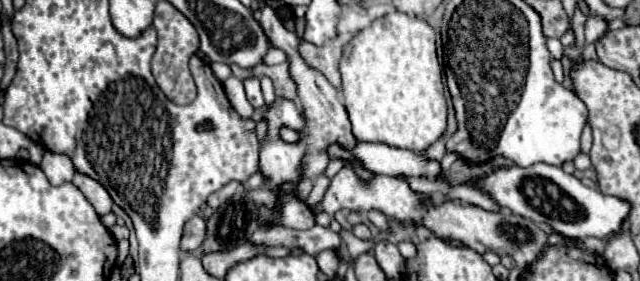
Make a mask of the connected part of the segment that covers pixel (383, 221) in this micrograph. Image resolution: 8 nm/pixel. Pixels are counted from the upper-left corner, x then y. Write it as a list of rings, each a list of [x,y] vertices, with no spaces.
[[[370,209],[366,215],[368,215],[368,219],[370,219],[380,231],[386,231],[386,233],[390,231],[390,219],[388,219],[382,211],[378,211],[378,209]]]

